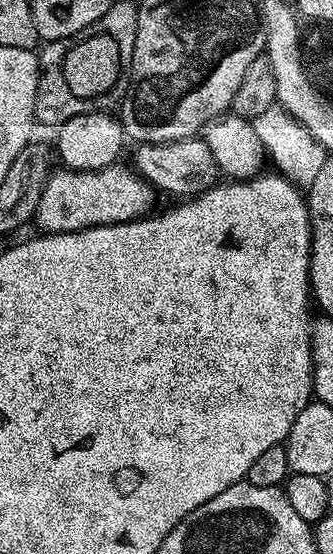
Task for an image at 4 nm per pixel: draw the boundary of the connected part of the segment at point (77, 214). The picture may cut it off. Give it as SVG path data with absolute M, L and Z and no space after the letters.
M116 163L97 171L77 171L56 168L47 179L47 186L41 195L34 220L44 234L72 233L82 229L92 229L98 225L116 225L135 221L148 216L155 205L157 190L139 176L134 168Z

